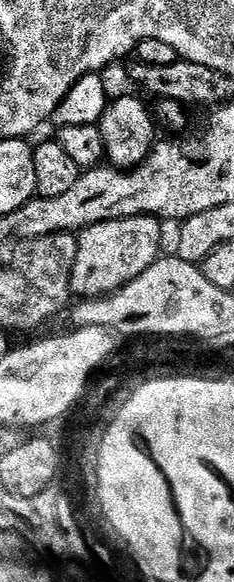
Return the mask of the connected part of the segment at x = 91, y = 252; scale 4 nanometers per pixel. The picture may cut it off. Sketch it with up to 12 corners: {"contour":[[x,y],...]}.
{"contour":[[159,216],[111,217],[76,243],[73,294],[107,295],[161,256]]}

